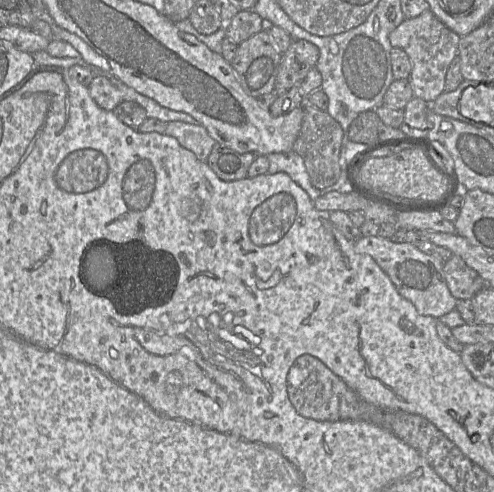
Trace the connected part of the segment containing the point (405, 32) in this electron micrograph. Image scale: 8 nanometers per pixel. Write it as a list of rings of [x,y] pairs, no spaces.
[[[429,9],[415,18],[405,19],[389,34],[392,47],[404,50],[412,63],[408,78],[414,97],[427,103],[435,101],[444,92],[447,71],[458,55],[461,36],[449,29]]]

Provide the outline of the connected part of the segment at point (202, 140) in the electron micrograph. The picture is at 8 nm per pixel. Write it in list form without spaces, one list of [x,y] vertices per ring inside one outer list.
[[[182,121],[167,122],[165,135],[174,137],[180,145],[192,151],[196,157],[207,163],[216,141],[200,124],[190,124]]]

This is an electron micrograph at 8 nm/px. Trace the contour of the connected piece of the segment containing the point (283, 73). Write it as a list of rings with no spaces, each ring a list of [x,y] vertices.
[[[293,40],[289,48],[282,53],[275,81],[275,92],[278,95],[299,83],[309,70],[316,67],[319,49],[307,40]]]

